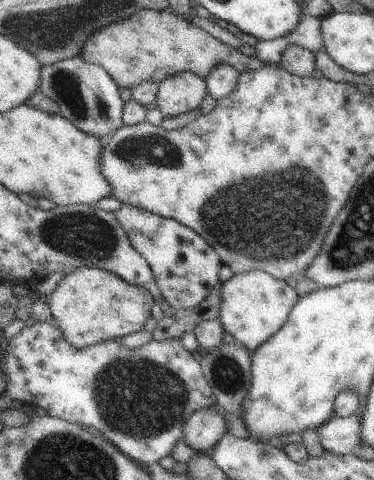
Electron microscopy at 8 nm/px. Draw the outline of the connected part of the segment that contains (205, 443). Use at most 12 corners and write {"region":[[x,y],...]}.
{"region":[[218,404],[197,410],[184,423],[196,451],[212,452],[228,432]]}

